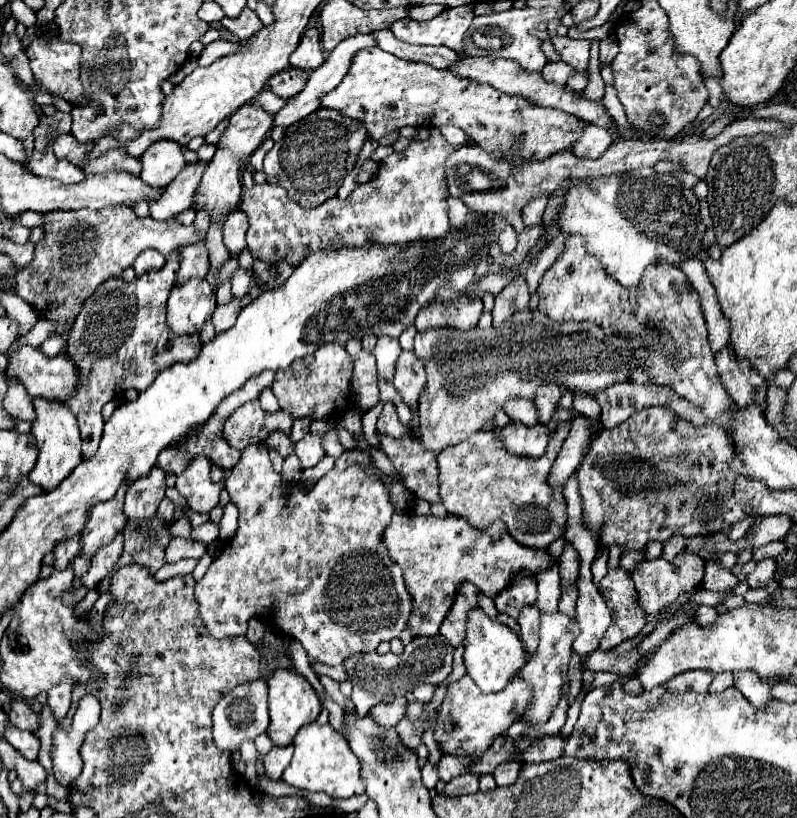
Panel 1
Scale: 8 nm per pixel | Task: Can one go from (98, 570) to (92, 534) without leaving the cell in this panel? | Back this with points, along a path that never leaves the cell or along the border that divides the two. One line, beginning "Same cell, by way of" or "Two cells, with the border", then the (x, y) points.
Two cells, with the border (80, 578), (89, 570), (89, 565), (93, 553), (96, 553), (101, 547), (110, 544), (110, 542), (114, 538), (116, 538), (116, 536), (122, 534)

